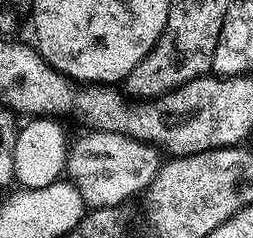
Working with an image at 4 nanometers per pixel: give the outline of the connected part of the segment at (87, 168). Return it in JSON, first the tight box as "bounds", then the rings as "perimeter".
{"bounds":[66,130,162,210],"perimeter":[[[88,130],[68,148],[66,178],[80,190],[85,207],[93,210],[120,208],[127,198],[143,195],[162,165],[161,151],[118,132]]]}

